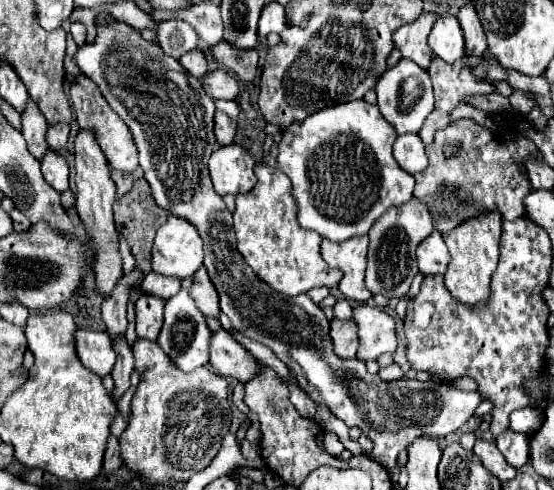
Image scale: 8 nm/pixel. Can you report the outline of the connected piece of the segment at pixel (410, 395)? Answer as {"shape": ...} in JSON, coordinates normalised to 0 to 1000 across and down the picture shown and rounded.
{"shape":[[[193,47],[175,51],[175,76],[168,88],[153,88],[139,100],[135,112],[139,137],[146,149],[164,161],[186,202],[197,210],[197,218],[226,247],[226,255],[236,263],[247,312],[251,312],[251,341],[258,345],[258,357],[265,373],[273,378],[273,398],[280,414],[298,427],[301,435],[327,443],[352,459],[359,480],[366,484],[366,512],[374,545],[374,557],[395,598],[395,627],[399,635],[417,651],[421,667],[453,688],[457,696],[468,696],[471,704],[486,708],[532,765],[540,790],[554,802],[558,814],[565,814],[576,827],[594,831],[594,839],[616,855],[626,871],[648,871],[670,900],[673,900],[673,937],[691,949],[699,961],[713,957],[717,929],[756,888],[767,892],[803,892],[818,880],[825,880],[865,831],[872,818],[872,806],[865,798],[832,798],[825,790],[792,786],[785,778],[688,778],[662,761],[659,741],[641,737],[619,737],[616,729],[605,729],[597,716],[597,692],[594,692],[594,655],[583,643],[583,635],[554,606],[514,606],[511,598],[500,598],[486,590],[482,578],[475,578],[457,549],[439,533],[435,516],[428,512],[428,488],[421,471],[421,439],[406,422],[403,406],[388,394],[377,353],[374,353],[374,329],[384,304],[392,300],[388,271],[384,271],[384,231],[388,214],[384,202],[366,190],[363,165],[345,157],[319,120],[305,116],[287,100],[280,84],[262,84],[255,67],[229,51],[229,47]]]}

